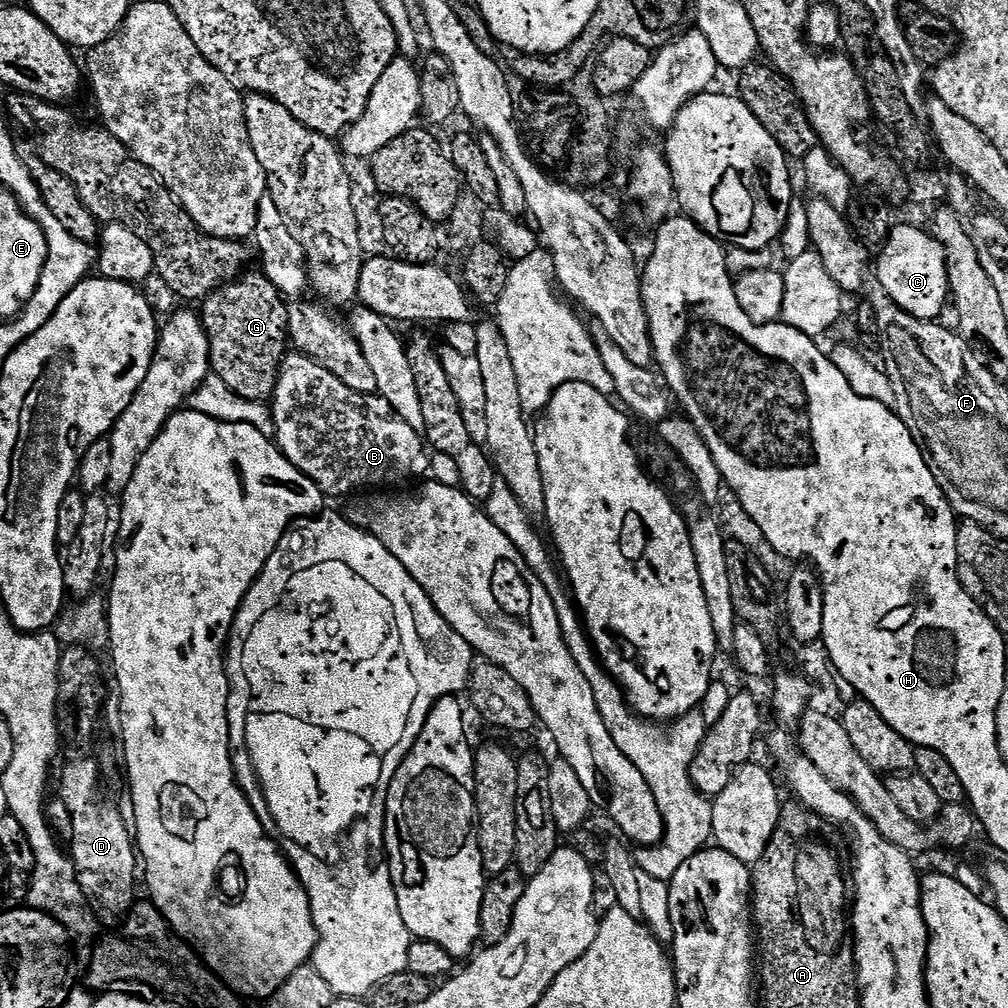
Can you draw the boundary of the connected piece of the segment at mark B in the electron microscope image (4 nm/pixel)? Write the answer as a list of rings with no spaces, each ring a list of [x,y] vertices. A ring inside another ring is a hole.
[[[303,354],[285,355],[280,363],[280,376],[276,380],[276,391],[270,401],[274,426],[276,427],[275,443],[284,457],[302,474],[306,474],[324,492],[325,497],[351,497],[361,490],[376,490],[380,484],[396,484],[399,480],[408,480],[411,476],[420,476],[429,471],[430,452],[426,440],[416,432],[379,394],[369,394],[350,390],[346,382],[334,378],[318,362]]]

